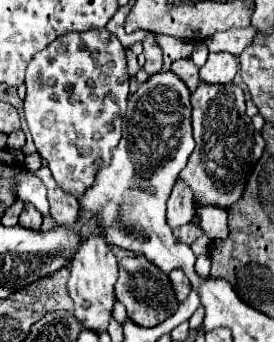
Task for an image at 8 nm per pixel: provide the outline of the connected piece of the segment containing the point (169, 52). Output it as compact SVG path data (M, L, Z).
M156 35L156 39L160 41L162 37L162 51L164 51L164 67L162 71L168 71L170 65L176 61L176 59L186 59L192 55L194 51L193 41L184 41L184 39L176 39L176 37L168 37L168 35Z

